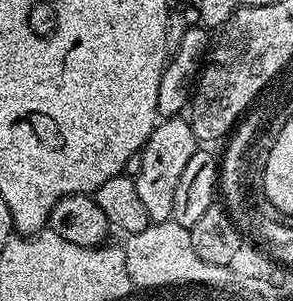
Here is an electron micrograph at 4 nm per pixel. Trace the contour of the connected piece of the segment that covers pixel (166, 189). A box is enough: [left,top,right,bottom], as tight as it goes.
[135,116,199,223]

